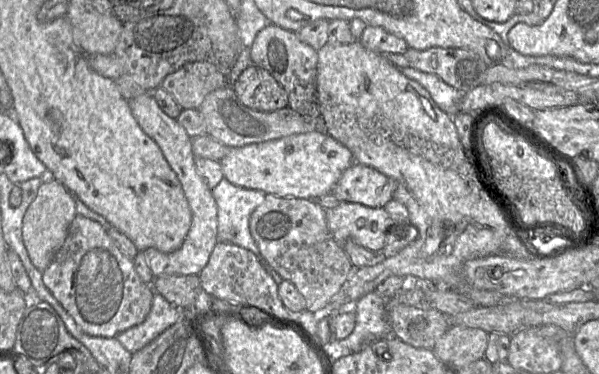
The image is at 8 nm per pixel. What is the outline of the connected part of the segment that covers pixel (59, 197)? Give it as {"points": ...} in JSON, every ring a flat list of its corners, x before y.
{"points":[[53,179,43,182,35,199,29,205,23,218,22,237,28,255,34,266,43,272,65,242,71,222,77,215,75,202,69,190]]}

